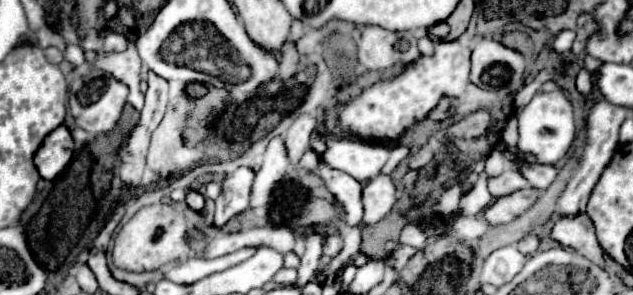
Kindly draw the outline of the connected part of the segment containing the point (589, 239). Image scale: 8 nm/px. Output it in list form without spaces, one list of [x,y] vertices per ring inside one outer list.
[[[586,213],[576,217],[562,217],[554,223],[550,237],[562,247],[572,247],[580,251],[592,263],[604,267],[604,251],[596,239],[594,225]]]

